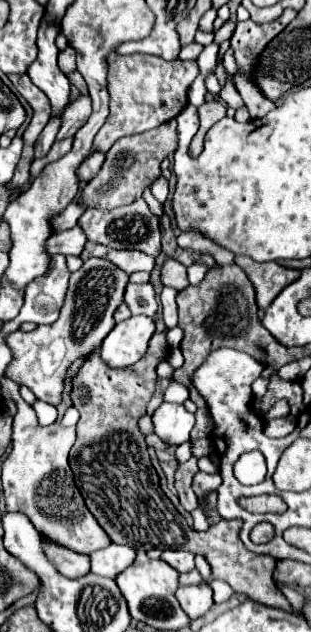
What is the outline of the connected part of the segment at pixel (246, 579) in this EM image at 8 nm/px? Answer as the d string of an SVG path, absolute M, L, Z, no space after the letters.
M156 333L150 339L148 355L126 369L108 367L102 361L100 351L94 351L94 355L86 359L72 383L72 405L80 411L76 443L70 451L74 483L84 497L88 511L96 517L112 543L130 545L136 551L182 549L200 553L212 565L212 575L216 579L224 579L236 593L244 593L252 601L266 607L294 613L292 605L272 579L276 561L268 555L254 555L246 551L244 543L238 539L238 531L242 527L240 519L222 519L208 531L198 533L186 525L186 519L176 511L172 501L160 489L158 473L150 463L144 435L138 429L138 417L146 413L146 403L154 395L158 379L156 365L166 359L166 355L166 333Z

